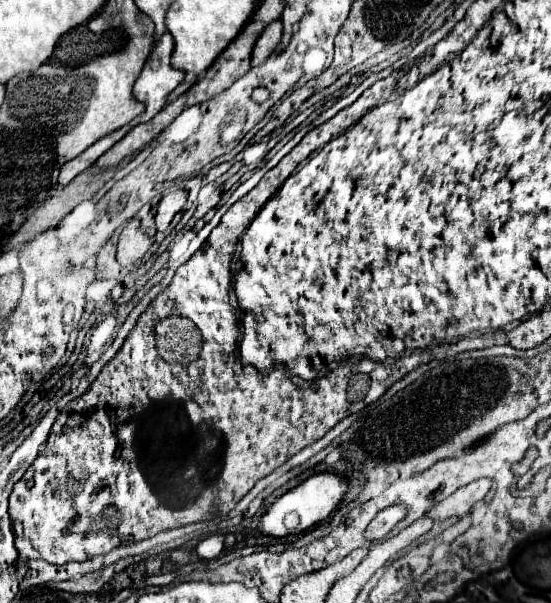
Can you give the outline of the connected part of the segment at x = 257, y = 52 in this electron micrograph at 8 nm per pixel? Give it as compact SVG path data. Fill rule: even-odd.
M276 19L260 33L252 49L252 65L260 65L276 49L276 45L280 43L280 37L282 37L282 21Z

